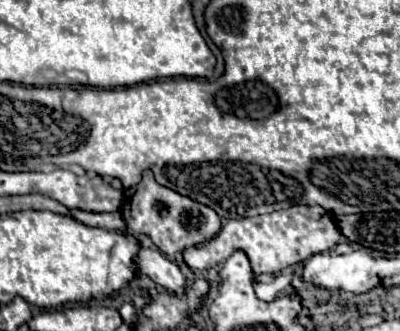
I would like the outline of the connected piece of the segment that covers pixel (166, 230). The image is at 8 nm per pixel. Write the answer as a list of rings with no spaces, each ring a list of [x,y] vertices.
[[[144,171],[142,181],[124,191],[120,211],[130,233],[148,235],[154,245],[168,257],[190,245],[200,245],[220,231],[220,217],[210,207],[194,203],[190,197],[182,197],[176,191],[158,185],[152,171]]]

